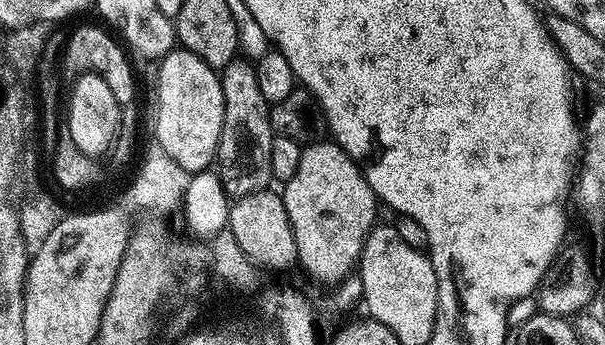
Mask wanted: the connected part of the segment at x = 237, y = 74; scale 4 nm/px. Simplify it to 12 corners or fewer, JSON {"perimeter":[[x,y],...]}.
{"perimeter":[[238,56],[220,71],[215,170],[230,199],[270,189],[271,103]]}

